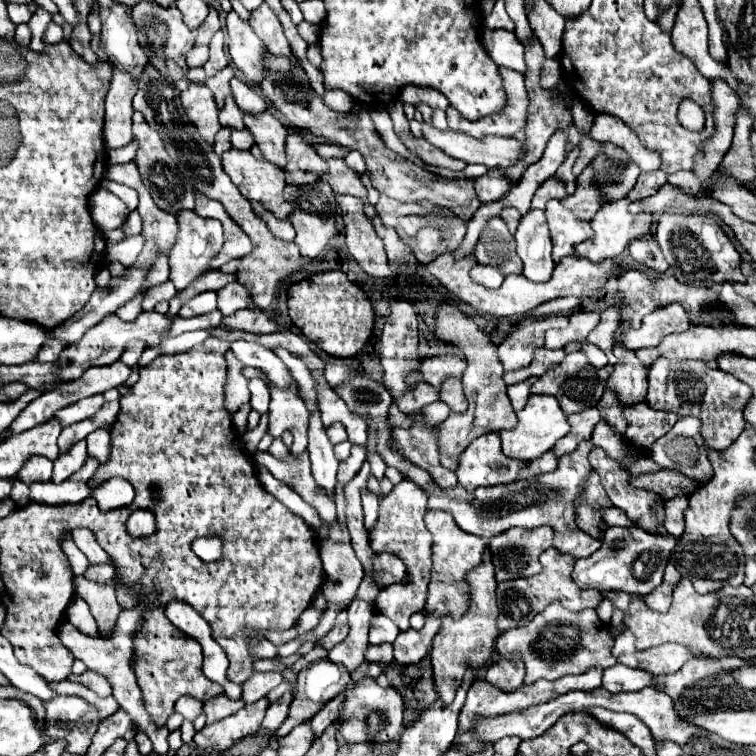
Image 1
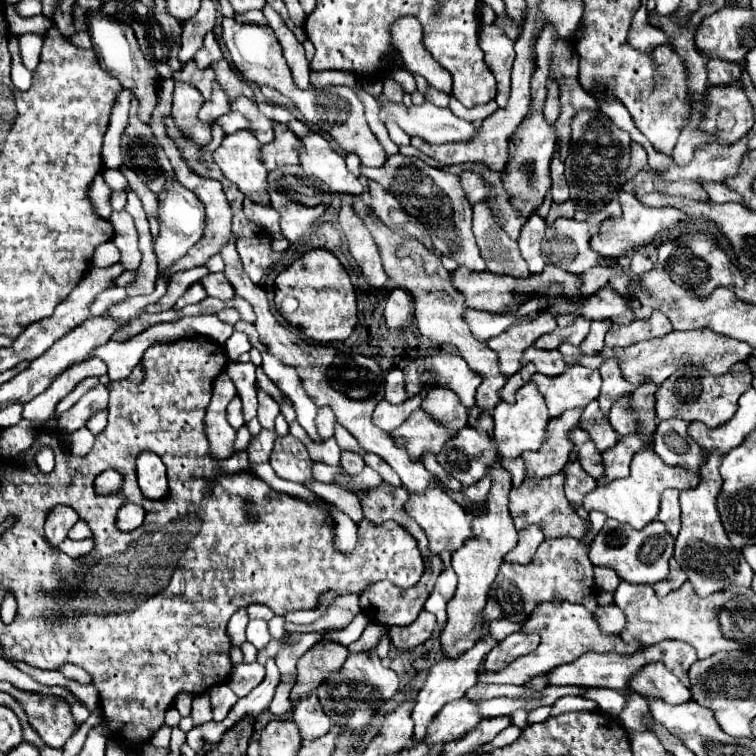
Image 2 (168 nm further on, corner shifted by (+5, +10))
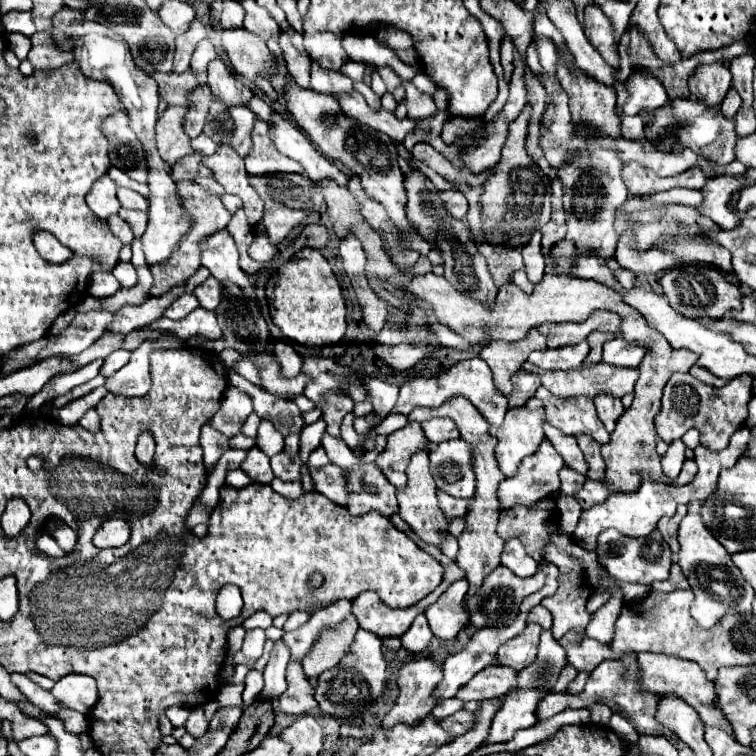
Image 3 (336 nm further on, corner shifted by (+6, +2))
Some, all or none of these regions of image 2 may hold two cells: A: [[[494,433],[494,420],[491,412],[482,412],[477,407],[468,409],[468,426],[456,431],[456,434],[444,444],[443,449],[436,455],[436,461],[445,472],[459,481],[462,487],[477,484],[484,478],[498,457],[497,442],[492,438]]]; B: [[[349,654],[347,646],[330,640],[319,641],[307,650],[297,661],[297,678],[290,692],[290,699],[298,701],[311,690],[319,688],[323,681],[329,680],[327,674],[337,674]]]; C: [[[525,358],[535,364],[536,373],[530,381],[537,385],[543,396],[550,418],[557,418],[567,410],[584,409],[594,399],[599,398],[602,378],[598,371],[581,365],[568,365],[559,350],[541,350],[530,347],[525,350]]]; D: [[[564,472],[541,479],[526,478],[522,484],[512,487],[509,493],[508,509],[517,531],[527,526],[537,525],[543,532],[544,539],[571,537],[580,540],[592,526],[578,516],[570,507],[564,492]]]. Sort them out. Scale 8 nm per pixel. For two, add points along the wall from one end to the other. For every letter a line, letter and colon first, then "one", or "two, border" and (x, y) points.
A: two, border (468, 425), (470, 424), (476, 429), (486, 432), (491, 437)
B: one
C: two, border (570, 365), (564, 372), (557, 375), (551, 376), (537, 372)
D: one

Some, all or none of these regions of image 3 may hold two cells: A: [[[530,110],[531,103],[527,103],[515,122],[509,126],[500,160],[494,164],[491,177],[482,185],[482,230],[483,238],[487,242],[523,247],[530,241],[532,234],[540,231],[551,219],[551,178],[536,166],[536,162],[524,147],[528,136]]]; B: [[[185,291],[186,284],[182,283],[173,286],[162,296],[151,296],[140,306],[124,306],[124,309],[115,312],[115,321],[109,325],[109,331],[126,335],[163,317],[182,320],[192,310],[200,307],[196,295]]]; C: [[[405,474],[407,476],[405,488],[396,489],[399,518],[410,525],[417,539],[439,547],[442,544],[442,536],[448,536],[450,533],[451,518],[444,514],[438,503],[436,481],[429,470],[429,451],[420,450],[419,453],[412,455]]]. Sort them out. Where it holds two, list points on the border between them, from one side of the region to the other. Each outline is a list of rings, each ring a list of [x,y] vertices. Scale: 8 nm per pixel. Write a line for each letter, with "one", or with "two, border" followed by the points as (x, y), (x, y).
A: one
B: two, border (184, 290), (163, 312), (163, 316)
C: one

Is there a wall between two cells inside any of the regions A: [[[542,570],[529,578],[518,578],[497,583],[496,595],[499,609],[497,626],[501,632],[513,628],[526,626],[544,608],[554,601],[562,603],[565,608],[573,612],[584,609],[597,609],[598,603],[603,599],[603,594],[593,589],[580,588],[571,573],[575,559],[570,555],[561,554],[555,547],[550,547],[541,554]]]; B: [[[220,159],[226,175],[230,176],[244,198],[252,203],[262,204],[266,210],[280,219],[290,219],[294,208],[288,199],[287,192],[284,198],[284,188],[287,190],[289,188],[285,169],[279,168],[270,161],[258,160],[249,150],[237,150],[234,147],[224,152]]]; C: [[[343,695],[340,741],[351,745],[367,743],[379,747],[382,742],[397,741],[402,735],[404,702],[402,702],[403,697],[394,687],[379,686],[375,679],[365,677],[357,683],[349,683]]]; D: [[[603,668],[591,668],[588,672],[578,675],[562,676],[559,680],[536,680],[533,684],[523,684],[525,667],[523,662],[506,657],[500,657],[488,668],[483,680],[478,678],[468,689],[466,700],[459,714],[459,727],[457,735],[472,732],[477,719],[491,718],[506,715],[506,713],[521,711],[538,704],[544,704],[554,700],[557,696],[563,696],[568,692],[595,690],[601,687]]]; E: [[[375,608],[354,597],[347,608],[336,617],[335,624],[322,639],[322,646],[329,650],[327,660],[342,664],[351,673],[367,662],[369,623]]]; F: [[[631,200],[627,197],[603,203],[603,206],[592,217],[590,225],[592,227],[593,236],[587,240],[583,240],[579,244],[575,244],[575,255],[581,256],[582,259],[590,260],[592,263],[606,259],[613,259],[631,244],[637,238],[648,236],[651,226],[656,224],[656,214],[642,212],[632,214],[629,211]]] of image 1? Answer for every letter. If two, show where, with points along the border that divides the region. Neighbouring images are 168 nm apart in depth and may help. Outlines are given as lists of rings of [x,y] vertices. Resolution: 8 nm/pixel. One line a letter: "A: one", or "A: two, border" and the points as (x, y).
A: one
B: one
C: one
D: two, border (484, 679), (503, 691), (512, 691), (519, 687), (522, 682)
E: two, border (346, 608), (348, 631), (345, 637), (329, 651)
F: one

